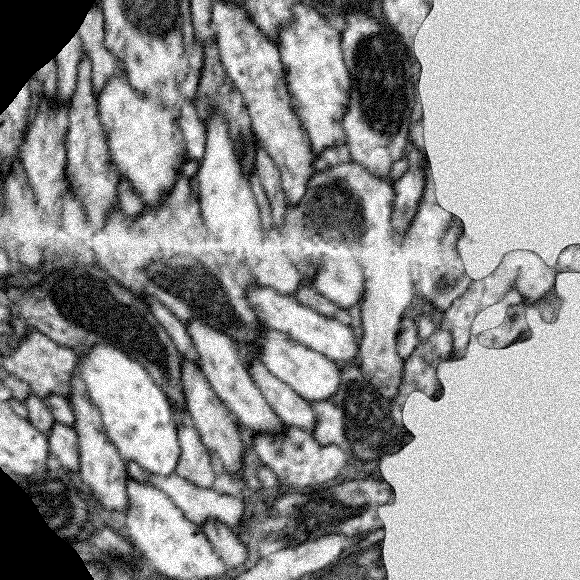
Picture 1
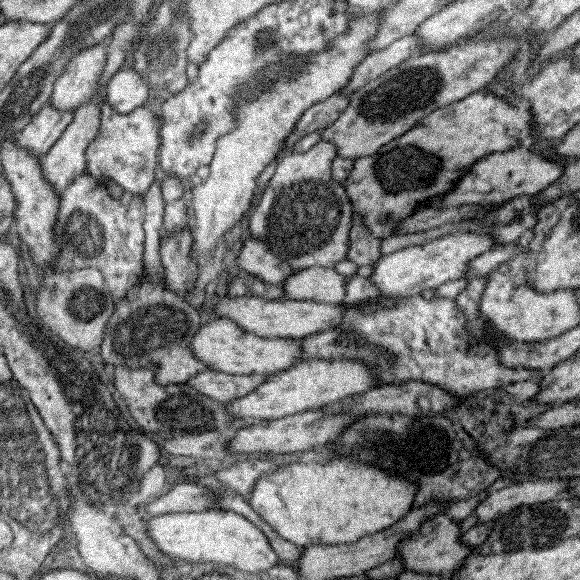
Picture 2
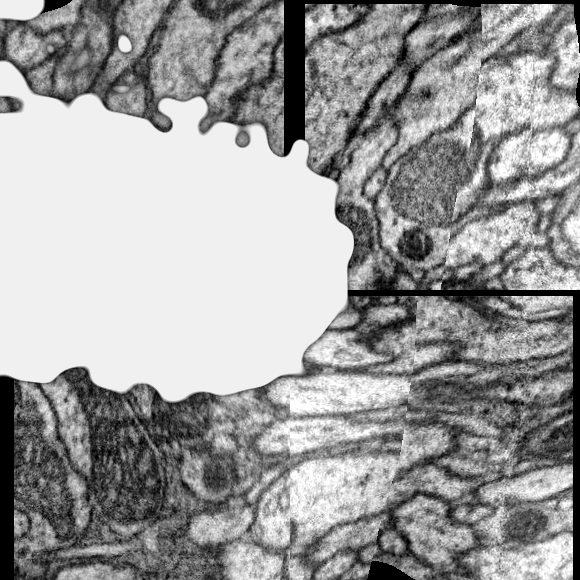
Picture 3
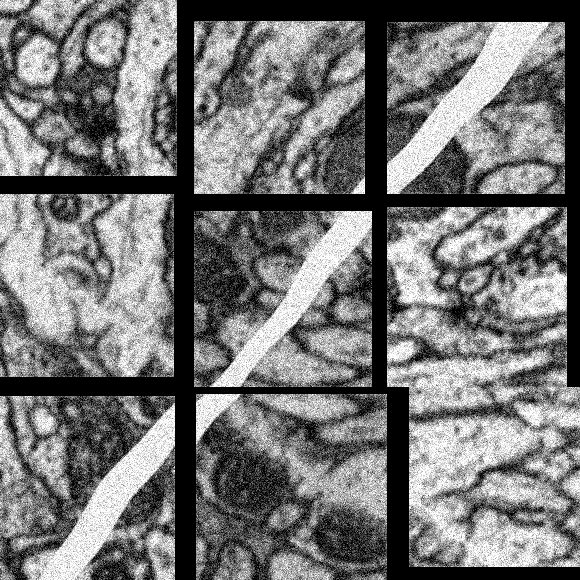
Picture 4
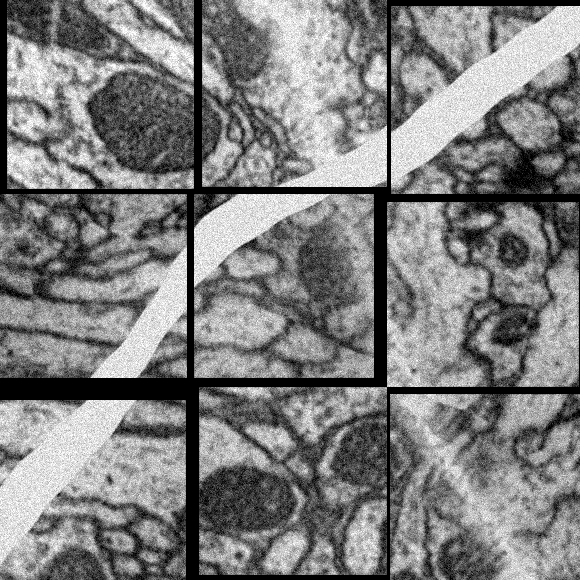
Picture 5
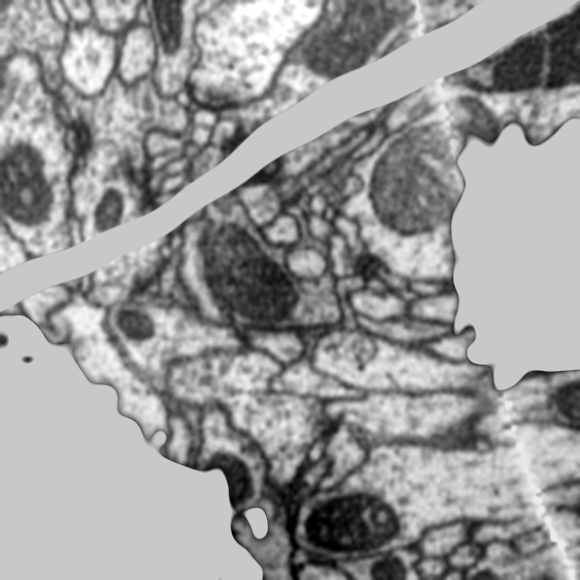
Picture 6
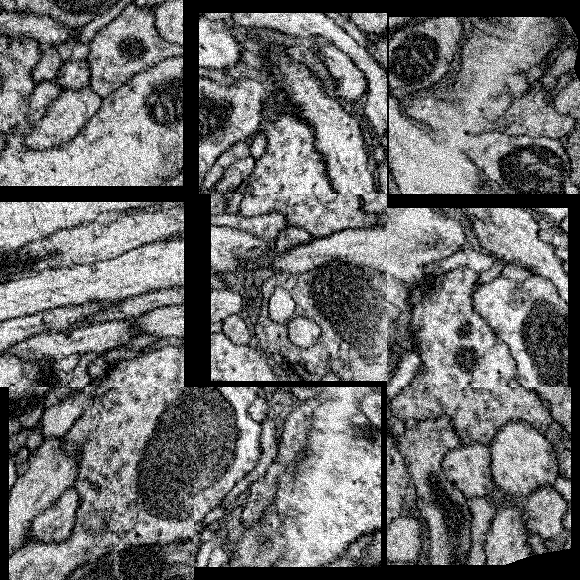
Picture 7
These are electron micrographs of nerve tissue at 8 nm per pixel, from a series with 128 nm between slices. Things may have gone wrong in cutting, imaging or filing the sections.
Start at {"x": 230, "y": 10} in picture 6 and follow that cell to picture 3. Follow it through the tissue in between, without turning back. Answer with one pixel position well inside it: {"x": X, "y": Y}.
{"x": 244, "y": 60}

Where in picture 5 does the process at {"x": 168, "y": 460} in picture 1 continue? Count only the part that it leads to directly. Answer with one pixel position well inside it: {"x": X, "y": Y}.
{"x": 224, "y": 481}

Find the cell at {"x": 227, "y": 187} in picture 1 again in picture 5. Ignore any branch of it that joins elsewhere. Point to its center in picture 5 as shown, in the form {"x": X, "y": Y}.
{"x": 44, "y": 179}

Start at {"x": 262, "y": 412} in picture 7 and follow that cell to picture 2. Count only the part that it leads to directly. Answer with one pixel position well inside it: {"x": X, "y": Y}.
{"x": 341, "y": 169}

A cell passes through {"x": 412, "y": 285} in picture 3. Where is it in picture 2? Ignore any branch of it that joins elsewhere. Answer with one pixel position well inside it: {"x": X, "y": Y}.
{"x": 365, "y": 250}

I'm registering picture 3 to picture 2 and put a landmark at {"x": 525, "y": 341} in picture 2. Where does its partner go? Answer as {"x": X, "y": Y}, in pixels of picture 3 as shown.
{"x": 530, "y": 319}

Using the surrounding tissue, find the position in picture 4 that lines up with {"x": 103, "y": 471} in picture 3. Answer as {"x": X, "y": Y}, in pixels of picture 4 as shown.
{"x": 72, "y": 461}

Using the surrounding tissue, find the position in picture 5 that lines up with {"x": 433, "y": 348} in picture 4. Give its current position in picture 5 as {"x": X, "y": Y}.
{"x": 108, "y": 289}

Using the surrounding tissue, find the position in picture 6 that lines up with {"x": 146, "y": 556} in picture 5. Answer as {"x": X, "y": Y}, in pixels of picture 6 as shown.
{"x": 425, "y": 572}

